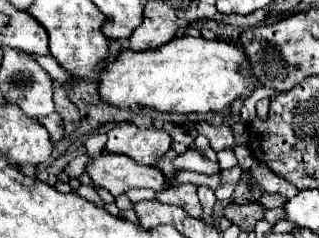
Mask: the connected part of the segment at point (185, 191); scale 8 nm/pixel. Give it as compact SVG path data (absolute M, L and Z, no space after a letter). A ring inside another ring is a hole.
M180 184L174 188L162 190L158 194L158 200L164 204L180 204L180 208L184 208L194 218L202 218L202 214L204 214L194 184Z

